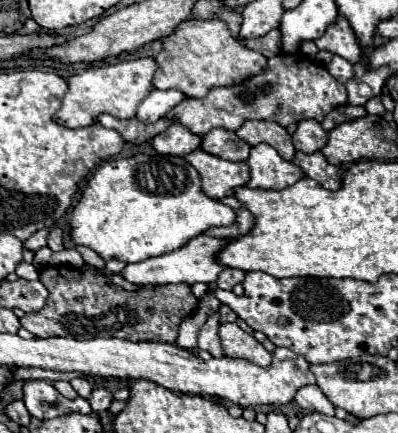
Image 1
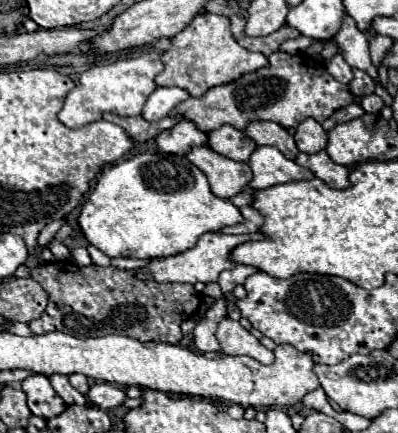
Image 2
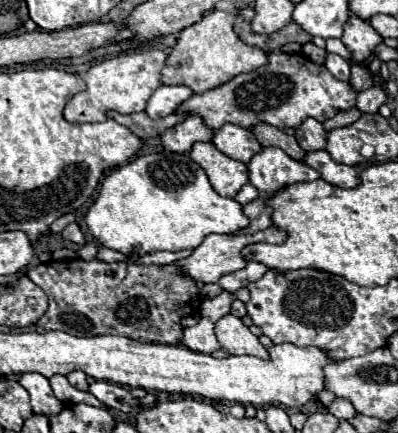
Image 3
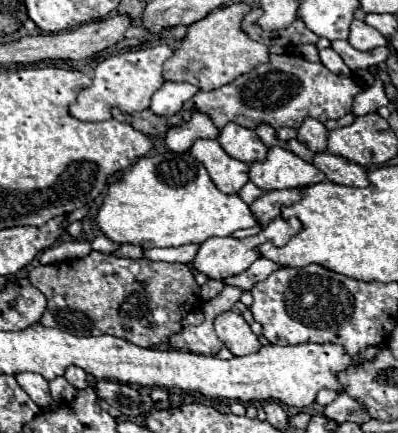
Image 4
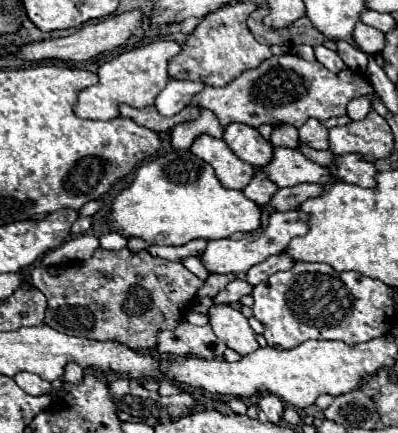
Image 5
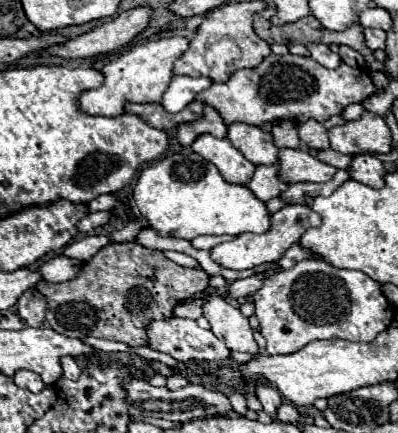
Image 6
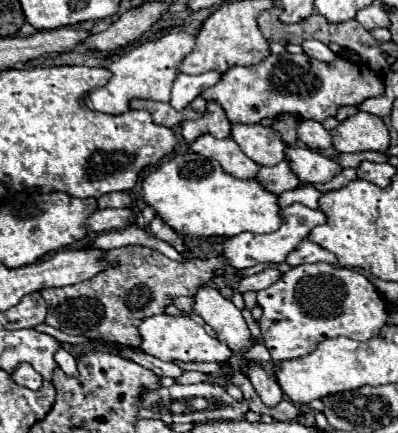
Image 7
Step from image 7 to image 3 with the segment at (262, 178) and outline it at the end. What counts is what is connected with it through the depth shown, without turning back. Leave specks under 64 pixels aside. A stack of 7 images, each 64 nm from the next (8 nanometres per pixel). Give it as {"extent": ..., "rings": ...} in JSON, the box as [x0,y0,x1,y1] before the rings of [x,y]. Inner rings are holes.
{"extent":[234,184,260,206],"rings":[[[246,184],[246,186],[244,186],[244,188],[234,196],[234,200],[236,200],[236,202],[240,202],[240,204],[244,206],[244,204],[248,204],[248,202],[256,200],[258,196],[260,196],[260,192],[258,192],[252,184]]]}

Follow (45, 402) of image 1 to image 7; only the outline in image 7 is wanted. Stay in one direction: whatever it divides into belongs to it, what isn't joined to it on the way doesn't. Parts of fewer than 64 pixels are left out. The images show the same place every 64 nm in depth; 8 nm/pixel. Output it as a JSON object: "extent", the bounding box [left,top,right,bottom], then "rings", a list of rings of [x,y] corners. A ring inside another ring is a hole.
{"extent":[12,364,42,390],"rings":[[[22,364],[20,368],[16,368],[16,372],[12,374],[12,378],[14,378],[14,382],[18,386],[26,386],[30,390],[38,390],[42,386],[40,374],[34,368],[28,368],[28,364]]]}

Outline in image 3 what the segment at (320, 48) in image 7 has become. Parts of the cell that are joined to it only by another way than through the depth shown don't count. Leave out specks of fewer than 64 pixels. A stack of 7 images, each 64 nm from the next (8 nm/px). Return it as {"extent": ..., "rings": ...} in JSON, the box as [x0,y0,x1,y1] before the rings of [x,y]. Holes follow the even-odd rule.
{"extent":[326,54,350,80],"rings":[[[328,54],[326,56],[326,68],[330,70],[330,74],[338,80],[350,80],[350,64],[338,56],[338,54]]]}

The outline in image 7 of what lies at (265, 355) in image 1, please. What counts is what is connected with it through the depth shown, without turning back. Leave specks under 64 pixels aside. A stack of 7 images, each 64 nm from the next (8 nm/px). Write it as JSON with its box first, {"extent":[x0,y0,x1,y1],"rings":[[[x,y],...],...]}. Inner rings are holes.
{"extent":[194,286,254,352],"rings":[[[204,286],[198,290],[194,298],[194,310],[204,318],[206,324],[214,328],[218,340],[226,342],[230,350],[242,352],[254,346],[242,312],[230,300],[226,300],[216,288]]]}

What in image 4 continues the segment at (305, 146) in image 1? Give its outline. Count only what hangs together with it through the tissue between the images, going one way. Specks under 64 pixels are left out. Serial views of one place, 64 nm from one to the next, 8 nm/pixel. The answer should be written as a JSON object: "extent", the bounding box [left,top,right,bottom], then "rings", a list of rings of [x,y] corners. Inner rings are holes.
{"extent":[298,118,328,152],"rings":[[[306,118],[298,128],[298,140],[304,146],[308,146],[312,152],[326,152],[326,138],[328,138],[328,130],[324,128],[322,122],[314,118]]]}

